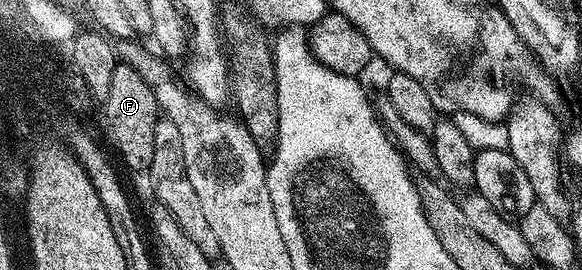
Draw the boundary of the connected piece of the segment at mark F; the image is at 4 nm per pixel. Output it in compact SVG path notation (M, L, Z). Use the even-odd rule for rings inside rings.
M118 64L114 68L114 77L110 79L110 92L106 95L106 100L99 103L100 126L104 129L104 138L116 149L116 154L132 170L151 171L154 160L154 128L162 111L156 103L156 91L151 81L140 75L141 71L131 64Z

